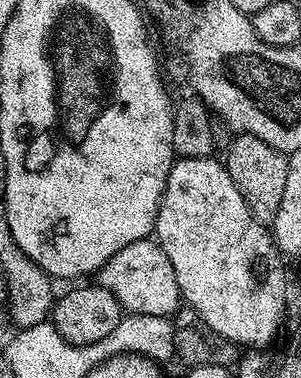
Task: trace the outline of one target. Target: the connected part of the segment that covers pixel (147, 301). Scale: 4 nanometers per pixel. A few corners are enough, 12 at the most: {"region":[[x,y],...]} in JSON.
{"region":[[152,238],[100,267],[98,283],[128,314],[172,318],[174,266]]}

